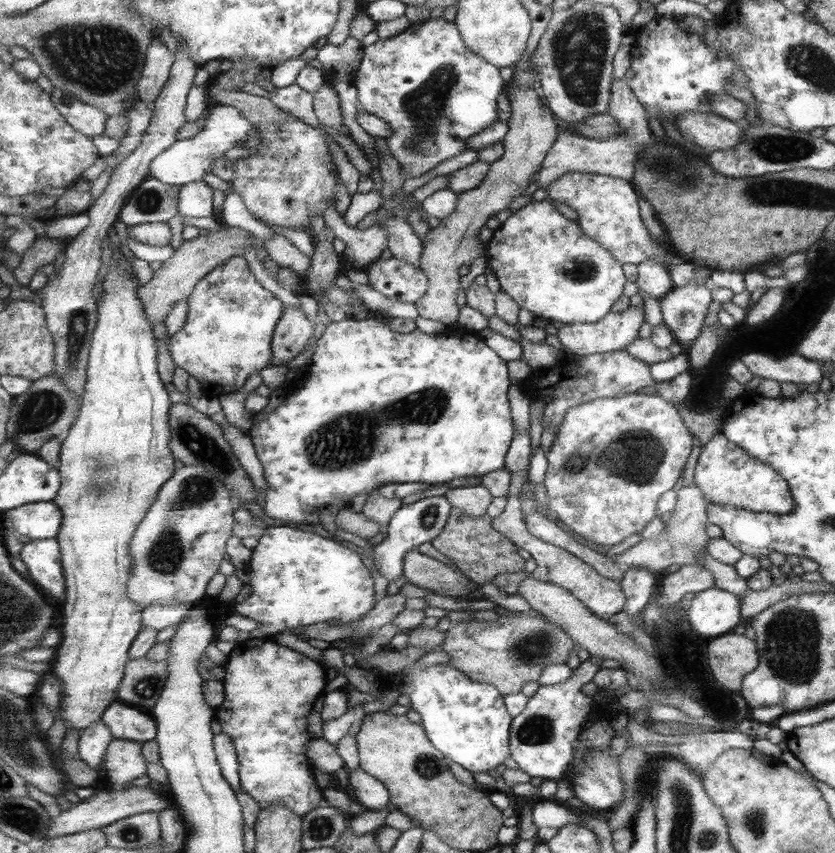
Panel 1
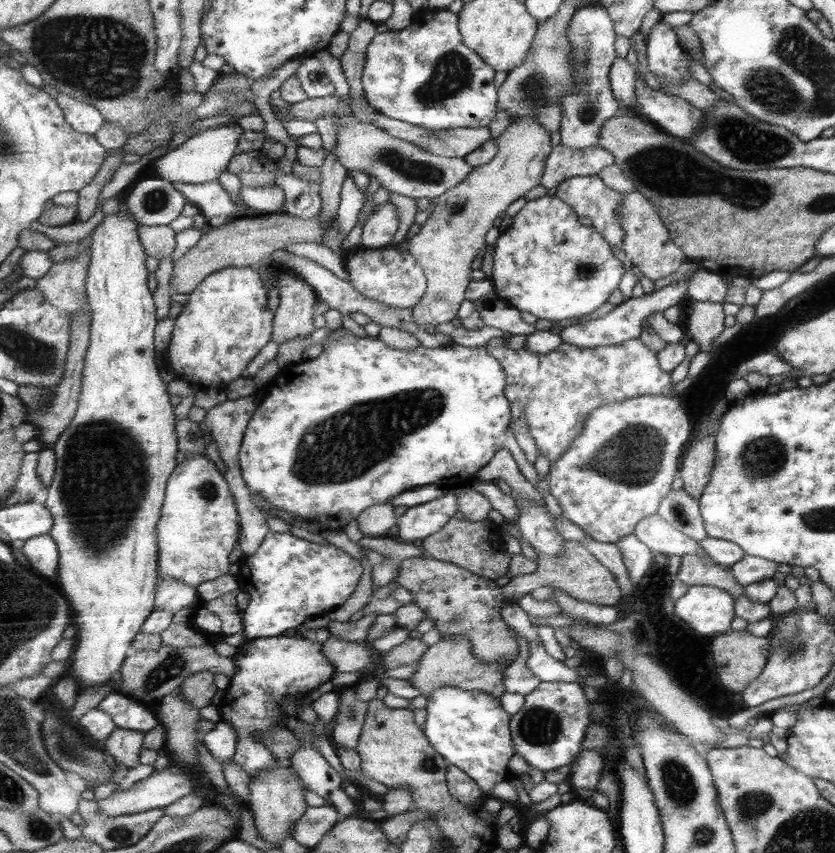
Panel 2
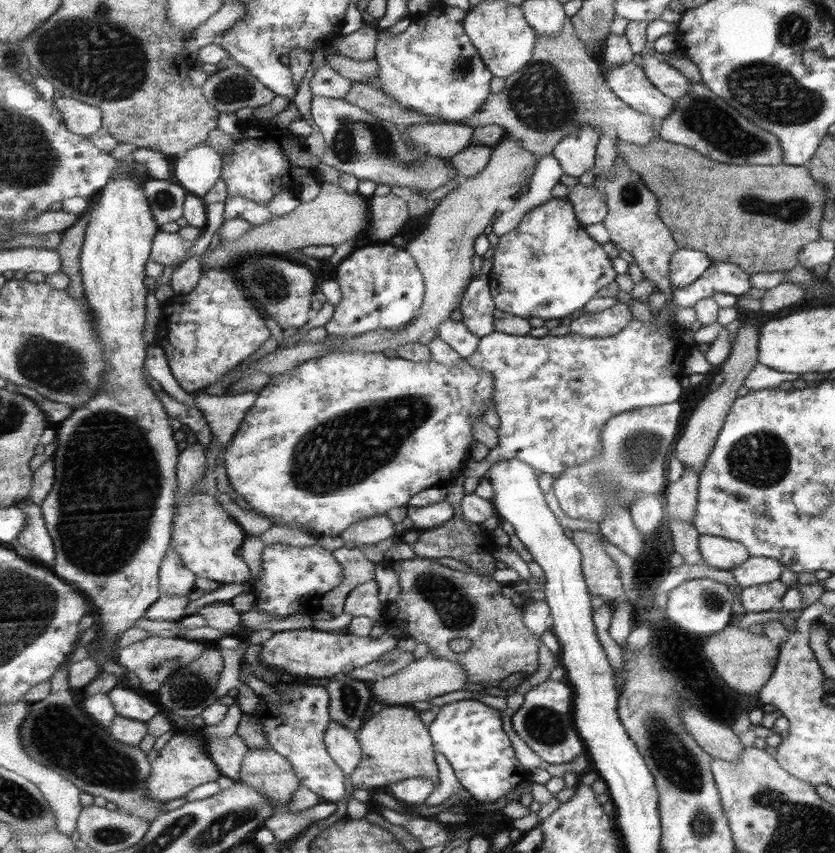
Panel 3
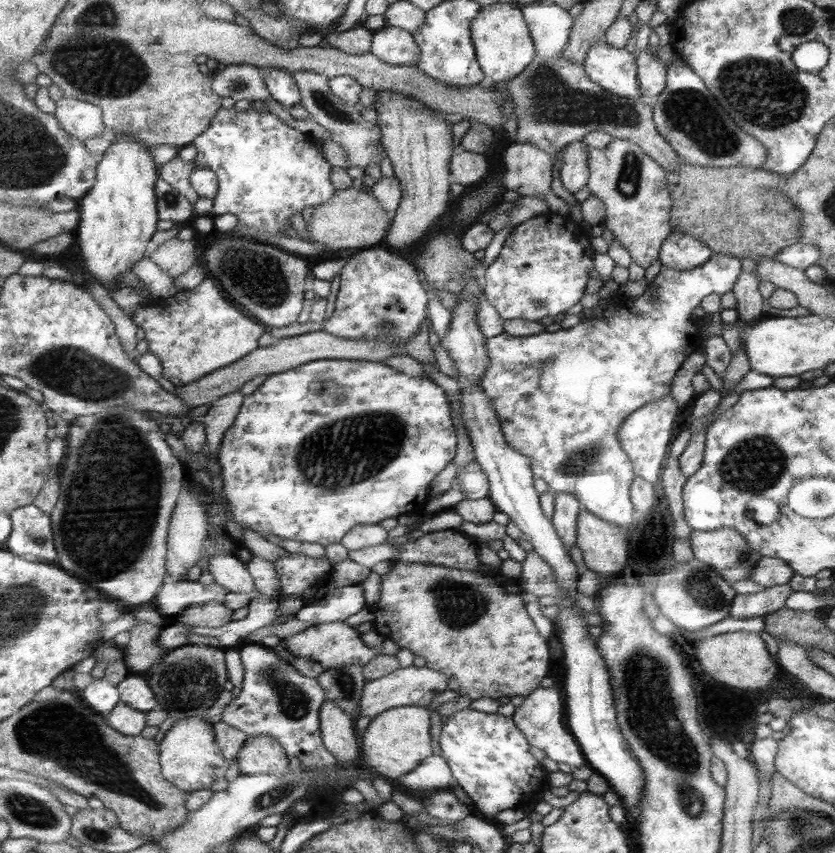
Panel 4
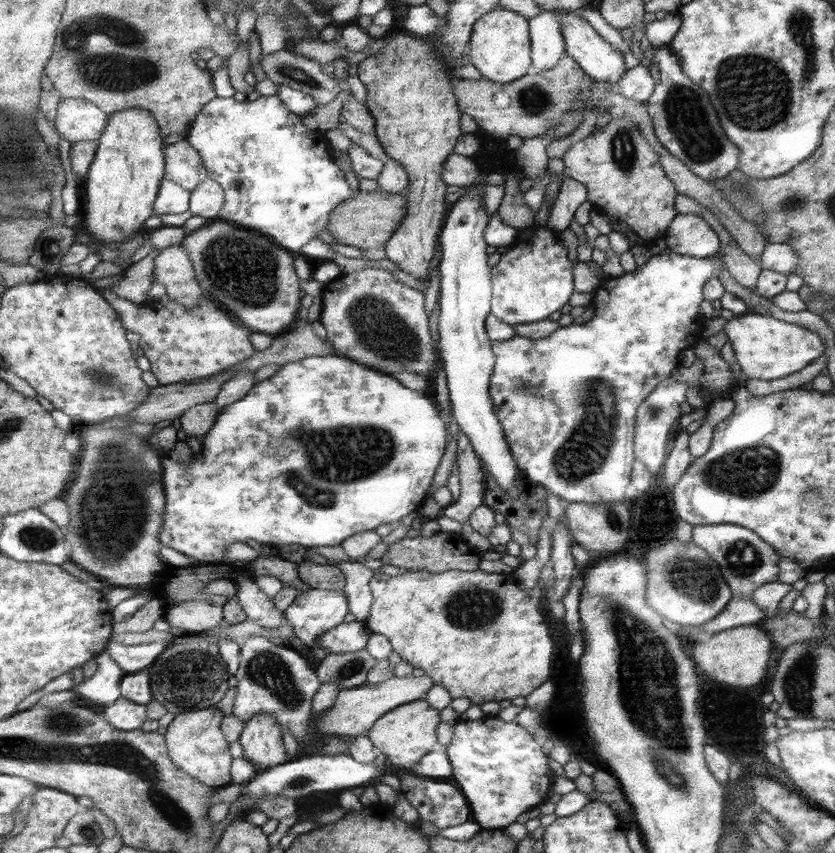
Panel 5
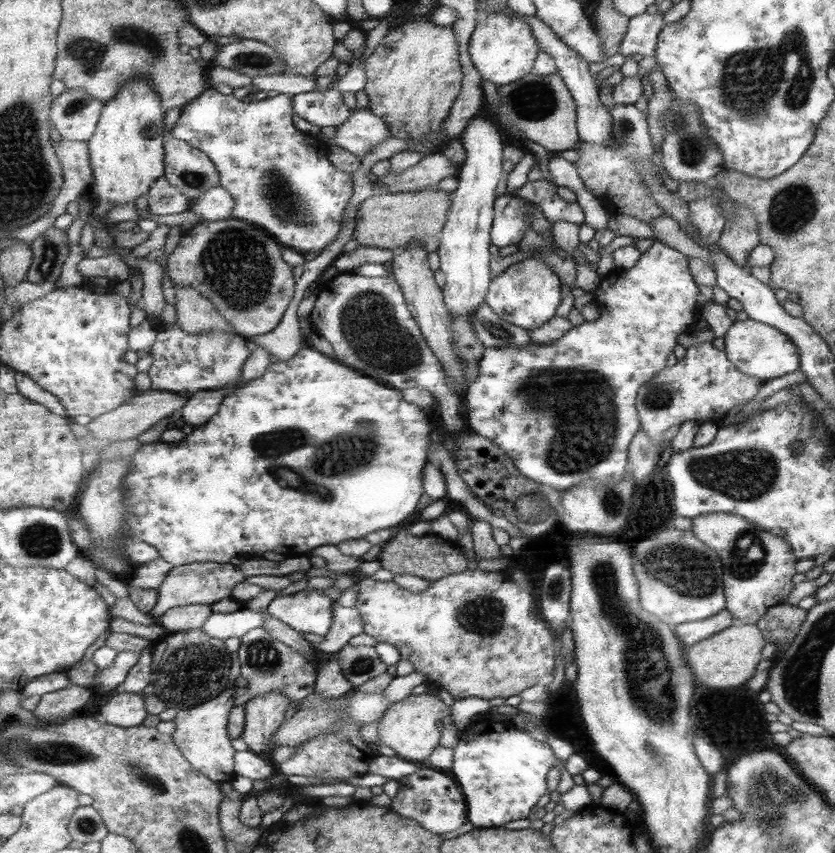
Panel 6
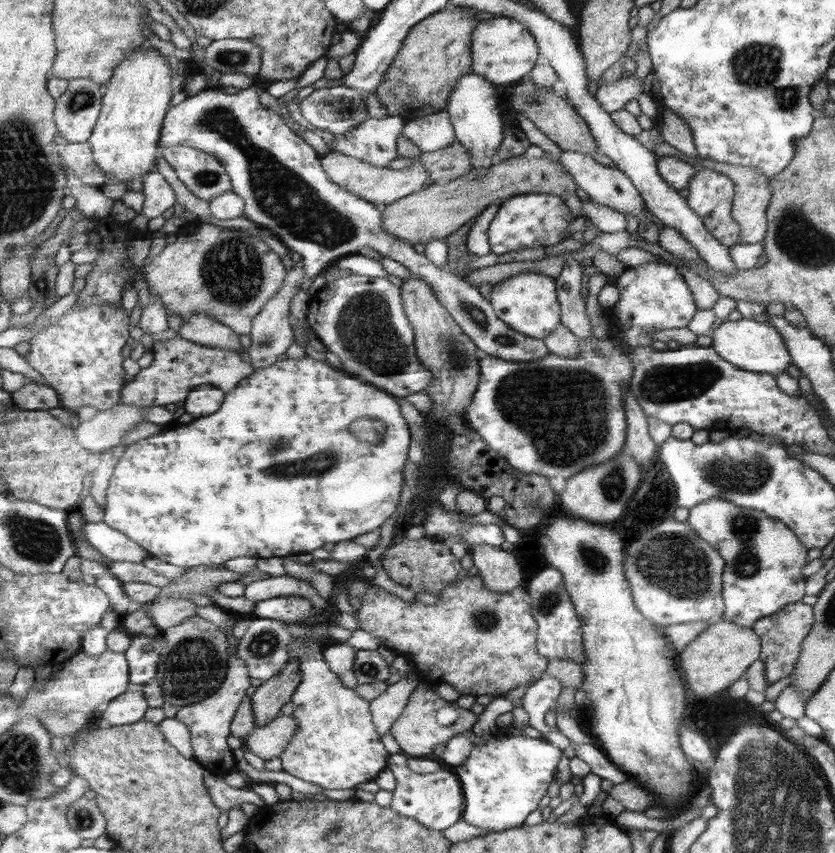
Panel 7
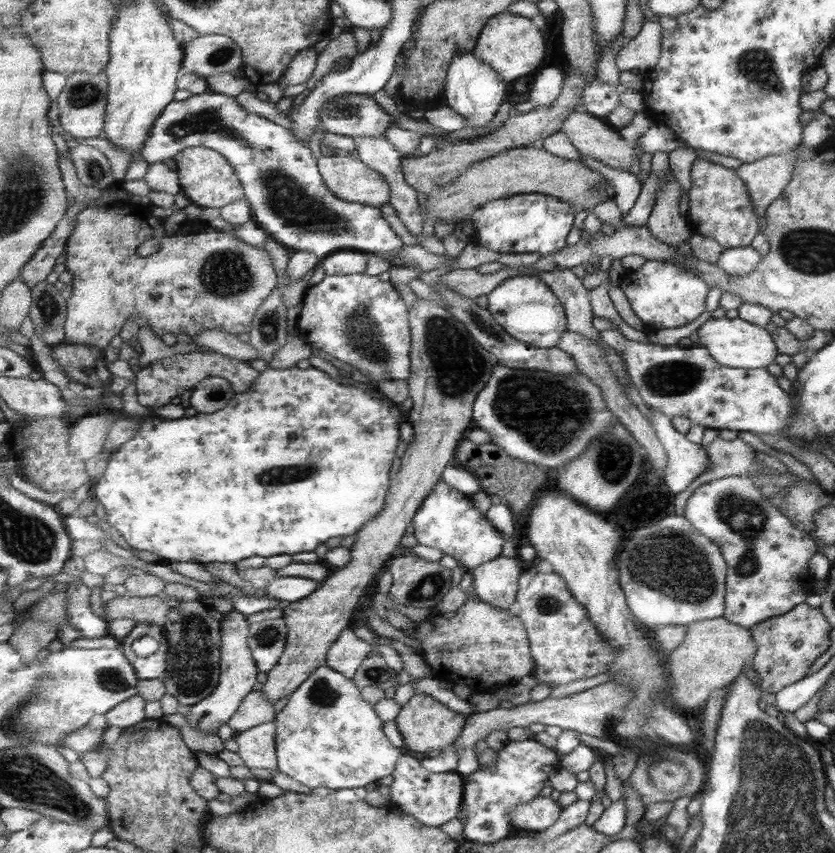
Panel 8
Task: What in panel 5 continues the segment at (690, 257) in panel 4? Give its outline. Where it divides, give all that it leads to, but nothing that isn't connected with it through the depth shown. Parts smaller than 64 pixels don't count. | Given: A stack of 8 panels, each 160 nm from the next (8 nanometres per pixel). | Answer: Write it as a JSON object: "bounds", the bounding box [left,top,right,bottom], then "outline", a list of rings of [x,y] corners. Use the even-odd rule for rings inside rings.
{"bounds":[663,214,719,257],"outline":[[[677,214],[663,232],[667,249],[692,257],[711,257],[718,252],[719,238],[697,214]]]}

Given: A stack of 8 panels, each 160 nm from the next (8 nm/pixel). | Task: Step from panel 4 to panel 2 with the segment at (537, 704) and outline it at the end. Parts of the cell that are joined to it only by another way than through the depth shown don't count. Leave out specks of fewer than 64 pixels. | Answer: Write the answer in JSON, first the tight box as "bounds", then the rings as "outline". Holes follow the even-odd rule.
{"bounds":[510,682,593,773],"outline":[[[542,682],[535,692],[526,696],[522,710],[513,716],[510,722],[516,754],[521,756],[530,768],[541,770],[543,773],[573,764],[582,752],[583,740],[587,736],[587,726],[593,722],[592,703],[585,698],[583,687],[578,682]]]}

